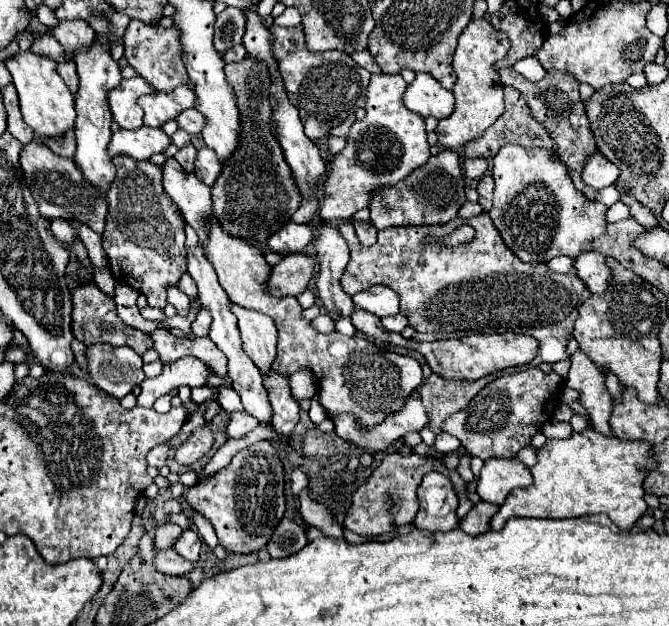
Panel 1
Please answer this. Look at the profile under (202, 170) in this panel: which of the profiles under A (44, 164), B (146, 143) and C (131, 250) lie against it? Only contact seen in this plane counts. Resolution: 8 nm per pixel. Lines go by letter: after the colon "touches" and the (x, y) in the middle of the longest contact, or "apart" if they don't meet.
A: apart
B: apart
C: apart

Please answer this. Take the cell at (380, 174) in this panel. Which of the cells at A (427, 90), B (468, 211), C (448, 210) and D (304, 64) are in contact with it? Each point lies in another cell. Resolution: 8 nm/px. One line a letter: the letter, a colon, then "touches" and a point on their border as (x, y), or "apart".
A: touches (407, 107)
B: apart
C: touches (398, 183)
D: touches (366, 91)

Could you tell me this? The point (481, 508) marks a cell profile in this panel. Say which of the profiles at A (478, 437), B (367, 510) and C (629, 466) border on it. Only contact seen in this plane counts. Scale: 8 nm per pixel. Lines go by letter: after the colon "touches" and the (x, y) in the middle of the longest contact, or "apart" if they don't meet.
A: apart
B: touches (467, 513)
C: touches (491, 517)

